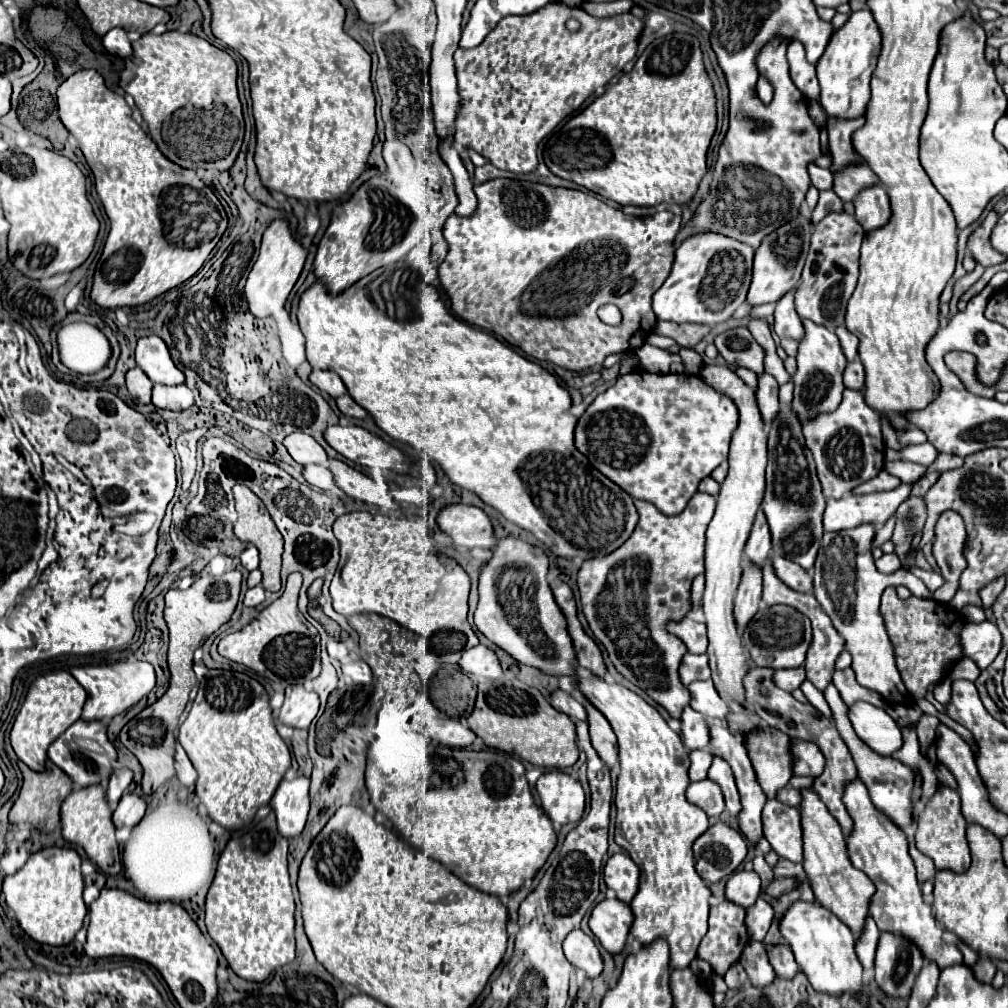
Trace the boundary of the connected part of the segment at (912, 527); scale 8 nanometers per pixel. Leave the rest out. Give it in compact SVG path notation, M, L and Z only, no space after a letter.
M911 497L909 501L901 503L897 509L897 525L895 525L891 541L897 545L895 553L899 555L903 565L905 565L905 555L911 547L913 535L923 531L925 517L927 513L925 513L925 503L921 497Z

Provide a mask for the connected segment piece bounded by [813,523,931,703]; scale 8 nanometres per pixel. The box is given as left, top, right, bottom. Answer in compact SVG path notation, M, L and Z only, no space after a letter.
M869 523L859 525L855 529L823 535L823 545L813 567L813 587L817 601L831 617L833 627L845 639L845 649L853 655L851 669L855 671L857 683L881 693L889 703L905 703L907 691L895 667L893 647L889 643L883 619L879 615L879 599L889 585L911 585L911 593L915 597L929 599L931 593L923 585L923 581L917 579L911 571L897 569L889 575L879 573L871 555L873 537L875 527Z

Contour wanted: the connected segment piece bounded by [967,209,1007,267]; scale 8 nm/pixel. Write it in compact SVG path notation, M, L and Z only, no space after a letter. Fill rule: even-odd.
M991 209L989 215L985 217L985 221L971 233L971 237L969 237L969 241L967 241L969 253L971 253L973 259L975 259L979 265L983 265L983 267L991 267L991 265L997 265L997 263L1001 263L1001 261L1007 259L1005 255L999 255L999 253L991 247L991 243L989 243L989 235L991 235L991 229L995 227L995 223L997 223L997 217L999 217L999 215L995 213L995 209Z

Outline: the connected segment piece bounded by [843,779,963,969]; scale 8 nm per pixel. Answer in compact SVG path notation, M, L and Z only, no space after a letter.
M859 779L845 787L843 801L855 823L853 833L847 837L849 859L853 867L863 871L877 887L877 893L871 899L871 917L875 919L879 931L897 933L907 941L913 941L913 945L921 949L925 961L937 961L939 969L963 963L959 947L955 943L943 941L945 929L935 921L931 905L925 903L921 895L921 887L915 879L915 865L907 853L907 839L903 831L871 803L867 787Z

